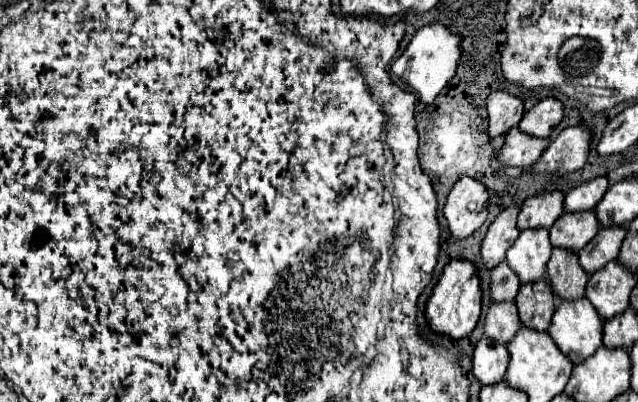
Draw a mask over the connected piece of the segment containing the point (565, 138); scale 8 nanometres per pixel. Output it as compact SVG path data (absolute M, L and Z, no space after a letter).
M571 126L565 128L557 140L549 144L545 154L531 168L533 172L549 172L549 174L567 174L579 170L589 156L591 150L591 130L587 126Z

